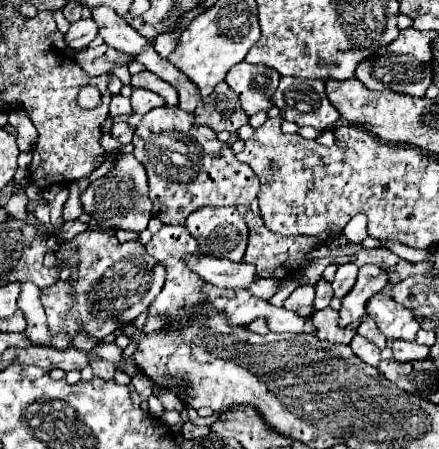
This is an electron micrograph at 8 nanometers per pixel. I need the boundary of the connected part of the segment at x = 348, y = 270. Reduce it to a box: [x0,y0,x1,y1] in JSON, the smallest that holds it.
[333,264,359,298]

